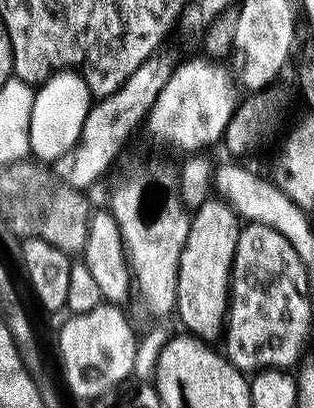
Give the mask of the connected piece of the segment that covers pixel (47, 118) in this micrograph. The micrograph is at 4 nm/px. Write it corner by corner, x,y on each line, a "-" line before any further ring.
72,69
53,72
37,90
32,97
30,150
34,157
57,160
80,140
85,119
91,111
92,94
83,76

